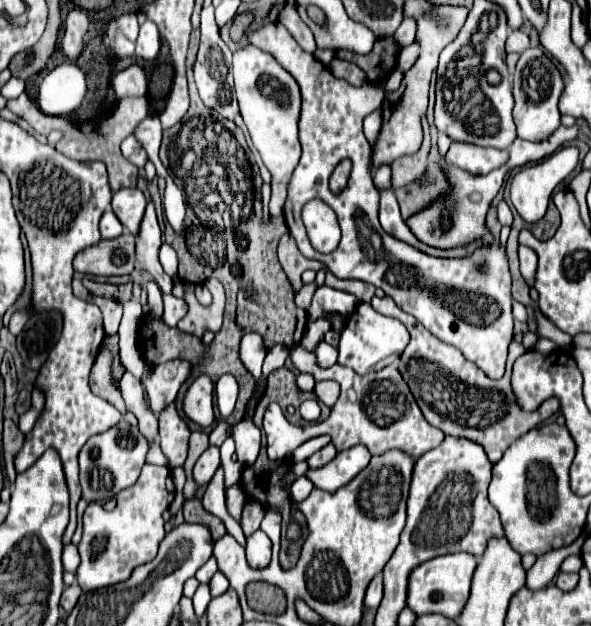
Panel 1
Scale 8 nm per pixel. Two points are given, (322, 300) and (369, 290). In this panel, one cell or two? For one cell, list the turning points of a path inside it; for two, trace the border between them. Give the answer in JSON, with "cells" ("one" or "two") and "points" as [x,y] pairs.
{"cells":"two","points":[[325,283],[329,287],[332,287],[333,289],[338,289],[344,291],[345,293],[351,294],[352,296],[355,296],[360,302]]}

